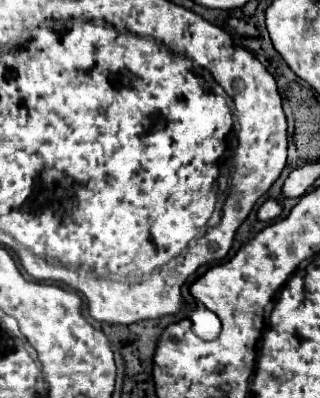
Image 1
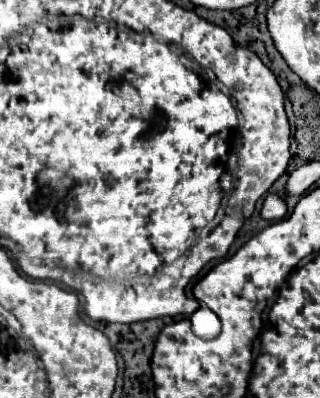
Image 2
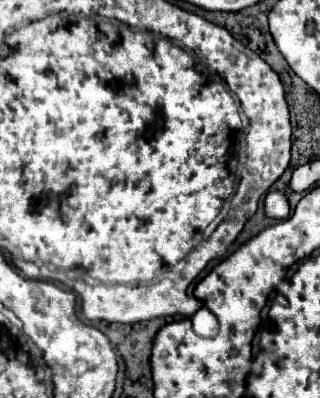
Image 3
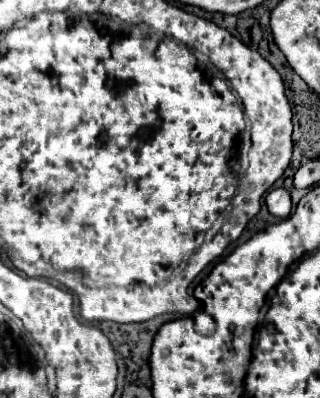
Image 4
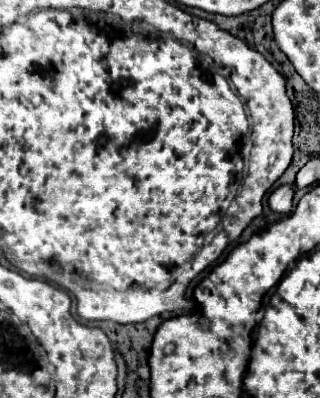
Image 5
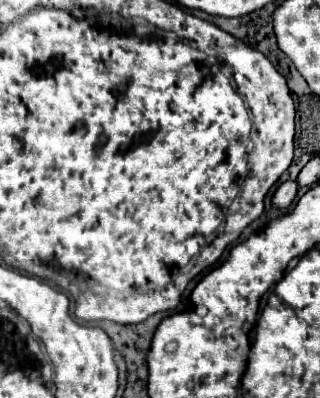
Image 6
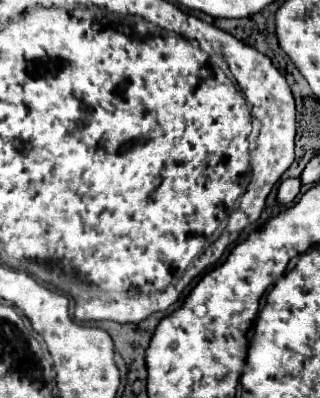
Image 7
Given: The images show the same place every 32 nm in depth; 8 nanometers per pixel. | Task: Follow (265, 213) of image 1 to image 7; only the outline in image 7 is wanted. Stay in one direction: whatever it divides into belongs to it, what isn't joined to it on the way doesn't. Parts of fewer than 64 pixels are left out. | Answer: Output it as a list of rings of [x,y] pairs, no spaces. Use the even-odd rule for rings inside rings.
[[[288,178],[288,180],[284,180],[280,184],[278,194],[276,194],[276,200],[280,204],[290,204],[298,196],[298,192],[300,192],[300,180],[298,178]]]

